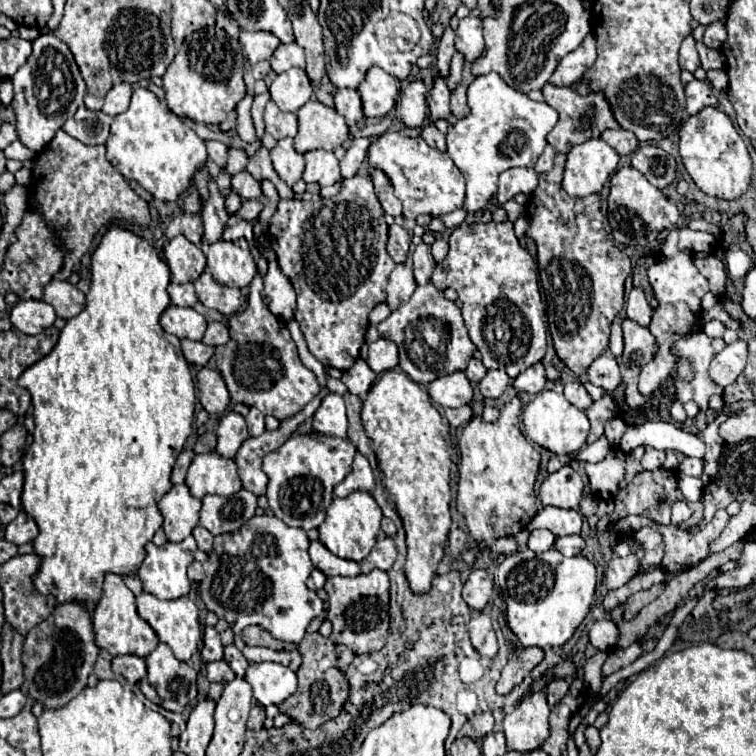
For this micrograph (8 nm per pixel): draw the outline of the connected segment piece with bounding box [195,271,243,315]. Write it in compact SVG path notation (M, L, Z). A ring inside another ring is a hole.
M203 271L197 281L195 281L195 291L197 291L197 297L199 301L205 305L205 307L211 307L211 309L217 309L219 313L223 315L233 315L237 313L237 309L241 307L241 291L239 289L231 289L231 287L225 287L225 285L219 285L217 281L213 281L211 273L209 271Z

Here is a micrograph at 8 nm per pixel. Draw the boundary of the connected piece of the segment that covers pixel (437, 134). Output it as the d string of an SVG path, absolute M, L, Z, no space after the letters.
M427 123L427 125L423 127L421 137L423 137L423 139L429 143L429 147L433 147L433 149L439 149L439 151L445 151L445 149L447 149L447 145L445 145L445 135L443 135L433 123Z

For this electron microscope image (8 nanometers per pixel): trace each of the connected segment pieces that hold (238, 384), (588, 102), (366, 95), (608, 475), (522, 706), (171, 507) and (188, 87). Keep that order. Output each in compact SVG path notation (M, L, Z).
M255 275L249 285L249 299L245 311L229 319L231 341L215 347L215 359L219 373L227 383L231 401L243 405L257 405L263 409L265 415L273 415L283 421L299 413L313 397L319 395L321 389L315 373L301 363L287 325L265 307L261 291L263 277Z
M545 83L541 91L545 97L545 103L559 113L557 125L547 135L547 141L555 147L557 153L569 153L573 145L581 145L589 139L597 139L603 131L619 127L619 123L613 119L609 101L605 99L605 95L601 95L601 91L589 91L587 95L581 95L573 87L557 87L553 83Z
M371 67L365 81L357 89L363 103L363 113L369 119L385 117L393 107L399 95L401 81L379 67Z
M613 447L601 463L587 463L585 473L597 499L613 499L625 473L625 453L619 447Z
M545 691L531 693L505 715L503 731L507 737L507 749L519 753L539 749L549 737L549 705Z
M185 483L173 485L159 501L159 511L163 515L163 531L167 541L183 541L191 535L193 527L199 523L201 501L191 497Z
M209 27L191 33L179 47L173 63L167 67L163 89L173 113L205 125L219 125L245 95L243 53L239 41Z

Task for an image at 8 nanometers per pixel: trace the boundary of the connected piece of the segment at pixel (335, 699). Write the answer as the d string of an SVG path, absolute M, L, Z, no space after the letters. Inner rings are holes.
M307 633L299 643L299 651L303 657L303 665L297 671L299 687L289 699L279 705L279 711L289 715L295 723L301 723L303 727L317 729L321 727L321 723L327 723L341 713L343 705L349 699L349 683L337 667L335 643L329 637L323 637L321 633Z

